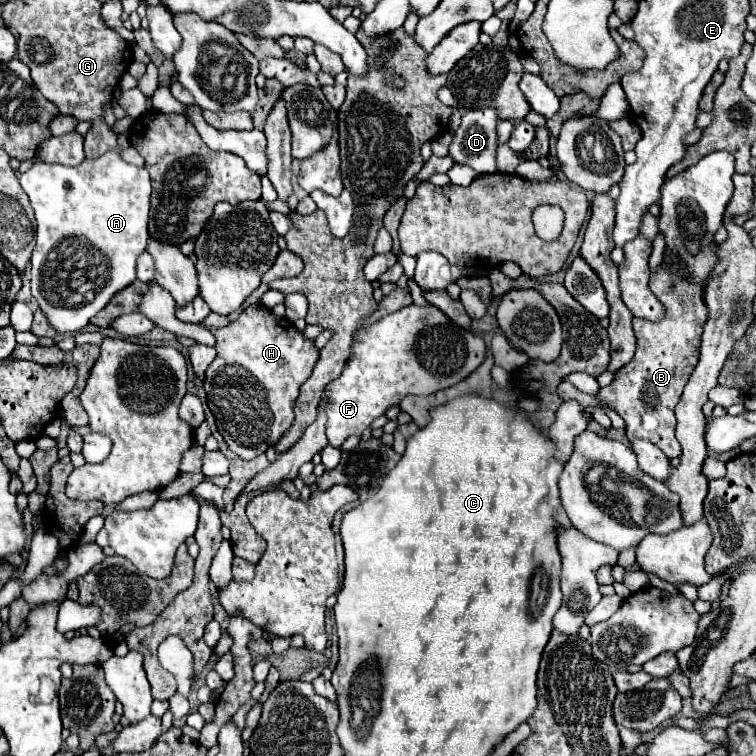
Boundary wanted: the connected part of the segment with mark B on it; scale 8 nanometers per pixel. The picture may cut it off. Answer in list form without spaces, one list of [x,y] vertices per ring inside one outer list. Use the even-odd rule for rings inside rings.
[[[663,258],[663,264],[651,276],[649,282],[651,292],[665,306],[665,318],[661,322],[633,318],[633,332],[637,336],[635,358],[627,366],[617,370],[615,382],[605,388],[599,388],[597,396],[581,392],[567,380],[559,384],[559,396],[563,400],[579,400],[583,408],[593,408],[599,406],[599,402],[603,402],[607,408],[613,408],[625,420],[629,440],[649,440],[655,446],[659,446],[669,458],[679,458],[681,446],[675,438],[675,406],[697,362],[703,322],[707,320],[707,306],[703,302],[701,286],[695,286],[685,278],[675,278],[675,274],[671,274],[671,270],[665,268],[667,258]]]

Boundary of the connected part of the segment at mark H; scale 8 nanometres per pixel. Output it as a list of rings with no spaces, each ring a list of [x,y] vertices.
[[[259,304],[245,308],[241,316],[229,326],[209,328],[209,332],[217,340],[217,356],[205,374],[207,404],[217,420],[217,430],[221,432],[229,450],[241,456],[243,460],[257,458],[269,446],[275,446],[279,438],[293,426],[293,410],[295,400],[299,396],[299,388],[311,376],[313,366],[319,358],[319,350],[313,346],[311,340],[303,338],[303,334],[287,318],[277,318],[271,310]]]

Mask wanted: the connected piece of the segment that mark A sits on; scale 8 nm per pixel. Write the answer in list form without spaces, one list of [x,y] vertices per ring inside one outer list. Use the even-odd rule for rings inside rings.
[[[115,146],[111,148],[109,152],[105,152],[103,156],[99,158],[85,158],[79,166],[75,168],[67,168],[67,166],[59,166],[59,164],[45,164],[45,162],[37,162],[33,164],[27,172],[19,174],[19,182],[21,182],[21,188],[25,190],[25,194],[29,196],[31,200],[31,206],[33,206],[33,212],[35,212],[35,218],[37,218],[37,244],[33,250],[33,256],[31,256],[31,292],[39,304],[39,308],[47,314],[49,322],[55,326],[57,332],[61,334],[69,334],[69,332],[79,332],[83,326],[89,324],[89,320],[101,312],[109,302],[111,298],[127,288],[137,276],[135,276],[135,264],[137,264],[137,258],[145,252],[147,248],[147,242],[149,242],[149,234],[147,234],[147,220],[149,220],[149,196],[151,196],[151,180],[149,180],[149,174],[145,168],[137,168],[129,162],[125,162],[121,158],[121,152],[123,148],[121,146]]]

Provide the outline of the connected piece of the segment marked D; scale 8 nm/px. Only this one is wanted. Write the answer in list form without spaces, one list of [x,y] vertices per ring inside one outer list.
[[[495,108],[465,110],[455,132],[455,140],[449,146],[449,154],[455,158],[455,162],[475,168],[477,174],[497,172],[497,124],[499,114]]]

